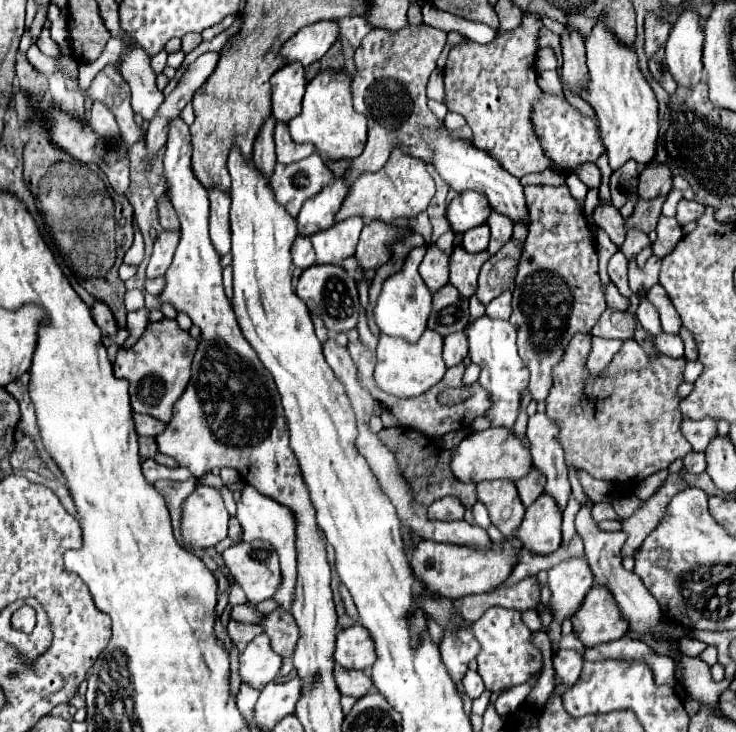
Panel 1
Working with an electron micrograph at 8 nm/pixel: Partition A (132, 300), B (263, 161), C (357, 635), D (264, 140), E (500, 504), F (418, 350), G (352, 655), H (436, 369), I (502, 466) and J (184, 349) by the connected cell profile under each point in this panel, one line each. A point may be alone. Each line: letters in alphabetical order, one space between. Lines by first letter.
A
B D
C G
E
F H
I
J

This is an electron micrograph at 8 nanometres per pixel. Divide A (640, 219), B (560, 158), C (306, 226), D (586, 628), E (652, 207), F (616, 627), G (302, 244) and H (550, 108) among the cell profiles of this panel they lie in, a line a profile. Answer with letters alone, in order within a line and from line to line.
A E
B H
C
D F
G

